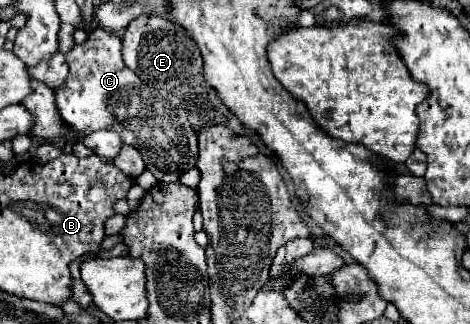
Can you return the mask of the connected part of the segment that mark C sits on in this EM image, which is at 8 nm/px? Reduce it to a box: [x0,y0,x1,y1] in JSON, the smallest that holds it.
[54,29,198,183]

